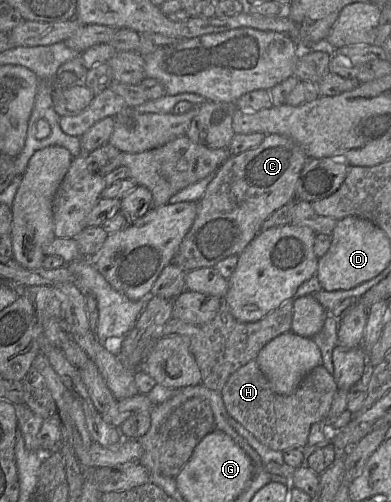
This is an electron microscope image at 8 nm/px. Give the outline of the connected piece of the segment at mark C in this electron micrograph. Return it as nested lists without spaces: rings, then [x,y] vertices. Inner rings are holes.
[[[279,134],[266,135],[257,147],[229,157],[217,169],[198,202],[197,216],[183,238],[172,263],[188,272],[198,268],[213,267],[228,256],[241,254],[260,232],[263,222],[274,211],[296,199],[298,180],[308,161],[308,156],[299,144]]]

